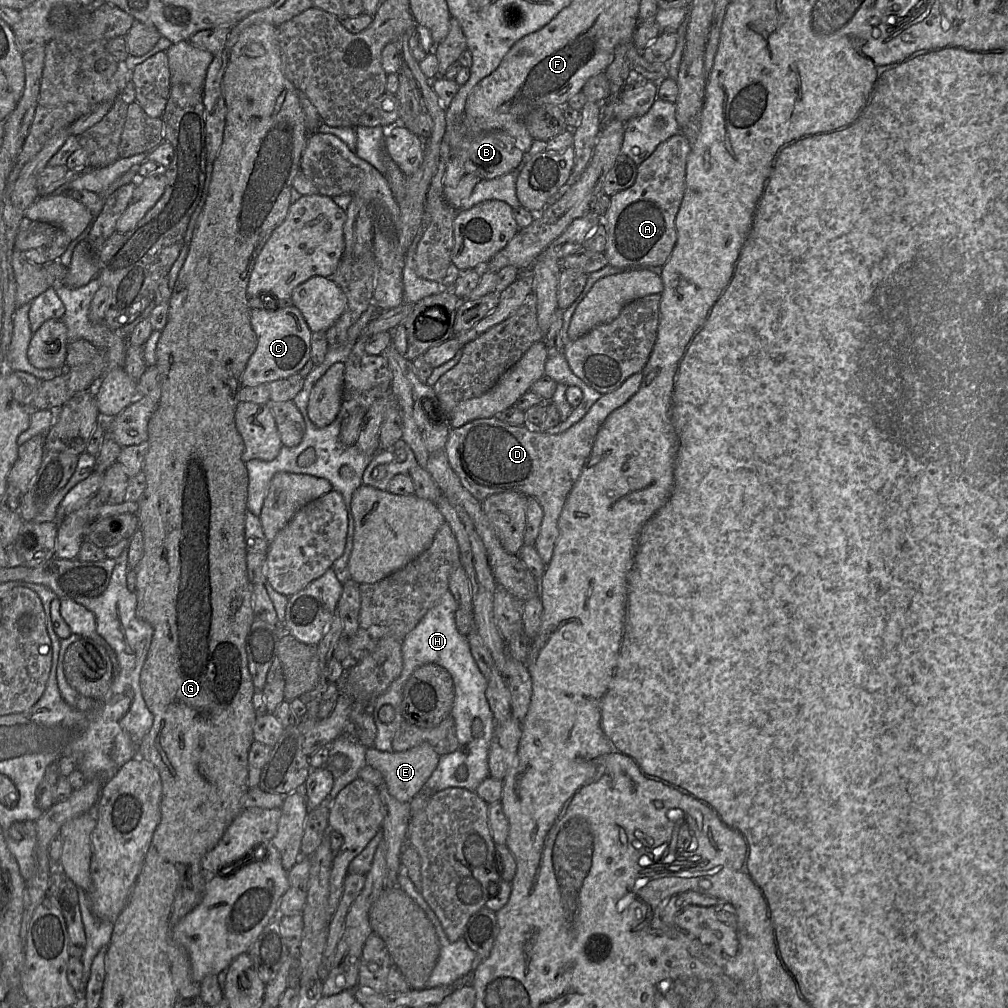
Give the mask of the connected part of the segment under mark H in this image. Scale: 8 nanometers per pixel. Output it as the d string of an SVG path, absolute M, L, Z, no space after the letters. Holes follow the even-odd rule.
M447 591L424 615L402 642L403 666L400 675L373 702L372 714L377 729L374 748L382 752L393 752L393 737L405 722L401 704L403 688L410 675L417 667L428 663L440 665L450 673L455 687L455 699L450 715L455 722L459 748L440 756L436 769L424 785L425 789L433 792L448 788L476 791L480 783L489 776L488 755L496 725L486 698L487 681L472 656L467 636L463 636L457 629L455 612L458 608L459 604L454 595ZM385 705L390 705L394 711L394 718L390 723L383 723L378 714L379 709Z

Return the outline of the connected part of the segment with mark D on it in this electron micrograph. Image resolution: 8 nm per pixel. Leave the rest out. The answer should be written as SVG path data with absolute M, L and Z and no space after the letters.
M641 372L631 375L618 389L602 394L583 418L560 433L549 434L526 424L512 426L496 417L476 419L451 428L445 446L449 465L462 486L480 502L492 494L514 491L533 497L541 504L543 519L534 545L547 565L559 537L559 516L591 454L599 429L614 410L638 392L641 381Z

